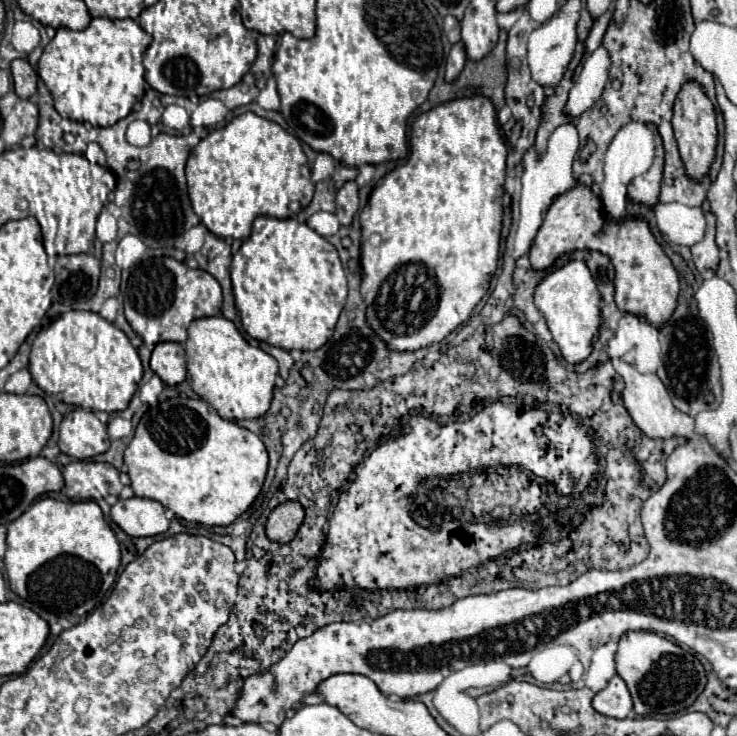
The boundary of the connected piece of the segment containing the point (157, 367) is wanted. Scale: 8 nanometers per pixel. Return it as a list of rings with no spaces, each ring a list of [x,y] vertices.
[[[160,342],[152,352],[150,366],[168,386],[184,382],[186,380],[184,346],[178,342]]]

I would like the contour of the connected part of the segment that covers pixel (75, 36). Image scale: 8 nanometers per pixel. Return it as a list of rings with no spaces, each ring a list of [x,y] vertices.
[[[92,18],[88,28],[76,32],[60,28],[38,60],[38,74],[50,90],[58,114],[104,128],[126,118],[144,96],[142,56],[150,42],[152,36],[130,18]]]

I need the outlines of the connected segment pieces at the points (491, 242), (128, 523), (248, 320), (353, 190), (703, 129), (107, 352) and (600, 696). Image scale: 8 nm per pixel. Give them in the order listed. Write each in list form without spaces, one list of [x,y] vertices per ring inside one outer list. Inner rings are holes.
[[[484,96],[460,98],[422,112],[410,132],[410,158],[376,182],[360,214],[360,294],[366,302],[366,322],[386,348],[412,352],[442,342],[462,326],[482,296],[498,266],[502,196],[506,174],[506,142],[492,102]]]
[[[120,498],[110,512],[112,520],[128,534],[128,536],[156,536],[168,530],[166,510],[160,502],[148,498]]]
[[[258,216],[254,220],[252,234],[242,242],[240,250],[232,258],[230,274],[242,326],[252,338],[282,350],[298,348],[304,352],[318,350],[332,336],[346,302],[346,274],[336,248],[324,236],[318,236],[312,228],[308,228],[308,224],[300,224],[294,218],[278,220],[270,216]]]
[[[354,180],[346,182],[336,194],[336,218],[342,226],[348,226],[358,210],[358,184]]]
[[[688,82],[682,86],[676,104],[674,104],[674,118],[672,118],[672,128],[674,128],[674,136],[678,142],[678,150],[680,150],[680,158],[684,162],[684,170],[686,176],[700,182],[704,180],[704,176],[708,176],[710,164],[714,162],[714,154],[716,154],[716,114],[714,114],[714,106],[708,100],[708,96],[702,92],[700,84],[696,82]]]
[[[70,310],[38,332],[28,370],[46,394],[92,412],[124,410],[142,380],[140,356],[128,336],[100,314],[84,310]]]
[[[614,674],[606,688],[594,696],[592,706],[604,716],[628,718],[632,714],[632,698],[626,688],[626,682],[618,674]]]

